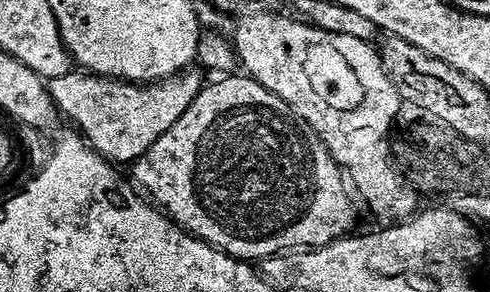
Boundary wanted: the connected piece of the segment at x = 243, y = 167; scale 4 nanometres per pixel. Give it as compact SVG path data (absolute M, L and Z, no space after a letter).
M228 73L217 83L205 82L199 93L190 101L186 113L146 149L131 164L132 170L131 182L141 187L139 190L147 195L155 206L159 207L168 218L174 220L183 231L188 231L194 237L206 241L212 247L217 247L220 251L225 251L227 255L232 255L241 261L259 261L265 259L267 255L279 255L285 251L295 251L297 249L316 248L332 243L338 238L347 236L352 227L352 222L356 219L356 211L352 208L352 203L348 200L348 195L344 192L346 189L345 180L342 178L342 168L335 162L326 145L316 135L314 129L306 124L270 89L263 87L256 79L249 77L244 73Z

